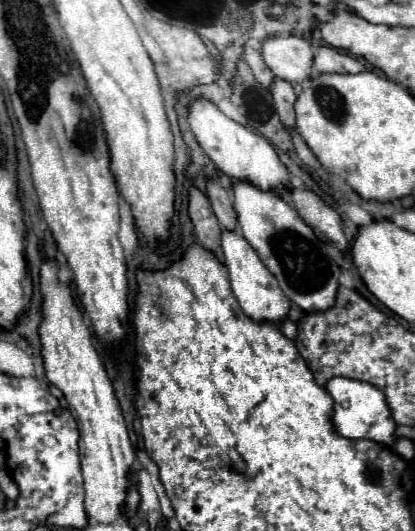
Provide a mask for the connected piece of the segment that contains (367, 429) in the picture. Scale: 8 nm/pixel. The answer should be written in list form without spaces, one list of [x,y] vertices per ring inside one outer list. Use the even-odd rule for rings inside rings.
[[[333,377],[327,381],[325,389],[333,397],[333,429],[349,439],[371,439],[377,443],[383,443],[387,447],[393,447],[393,431],[395,431],[395,421],[391,417],[391,411],[385,403],[383,391],[373,387],[371,383],[363,383],[357,379],[347,379],[347,377]]]

